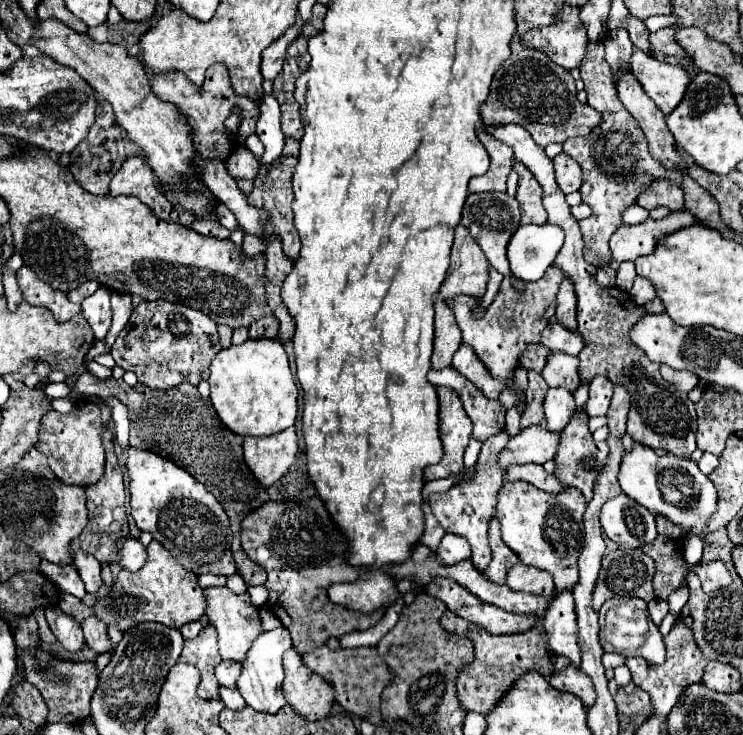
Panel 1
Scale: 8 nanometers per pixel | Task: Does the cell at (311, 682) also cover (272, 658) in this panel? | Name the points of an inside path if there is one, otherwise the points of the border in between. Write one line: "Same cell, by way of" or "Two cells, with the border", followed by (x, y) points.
Two cells, with the border (287, 705), (281, 687), (282, 682), (285, 678), (285, 672), (283, 669), (283, 655), (289, 649), (294, 648)

